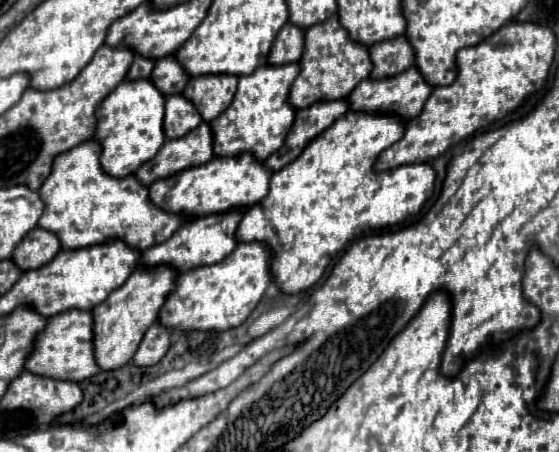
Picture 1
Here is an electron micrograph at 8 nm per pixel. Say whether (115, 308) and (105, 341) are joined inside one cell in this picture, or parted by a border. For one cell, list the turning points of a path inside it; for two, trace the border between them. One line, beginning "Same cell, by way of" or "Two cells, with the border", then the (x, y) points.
Same cell, by way of (102, 338)

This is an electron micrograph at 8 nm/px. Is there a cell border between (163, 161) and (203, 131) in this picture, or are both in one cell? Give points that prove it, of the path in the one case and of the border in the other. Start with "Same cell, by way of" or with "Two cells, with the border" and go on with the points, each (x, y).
Same cell, by way of (178, 164), (207, 152)

